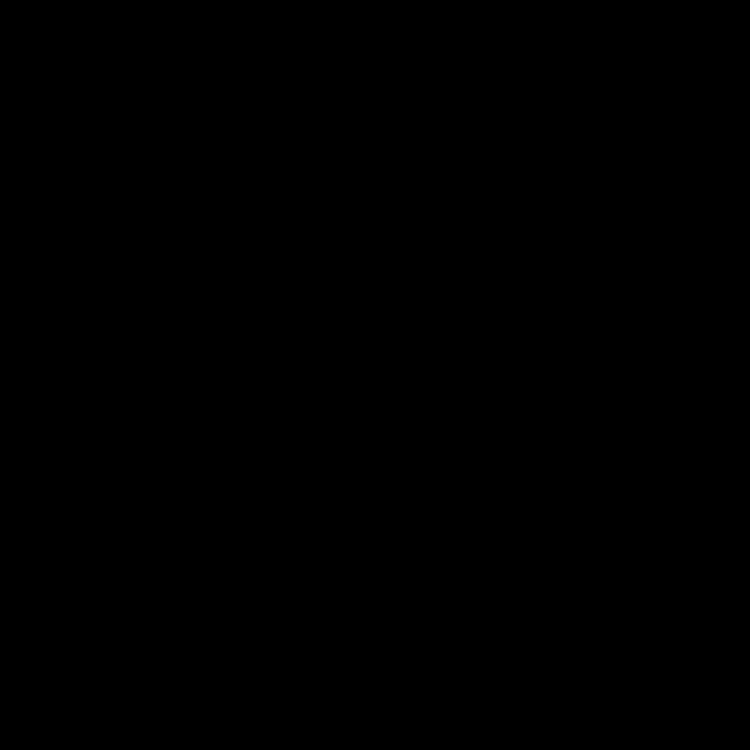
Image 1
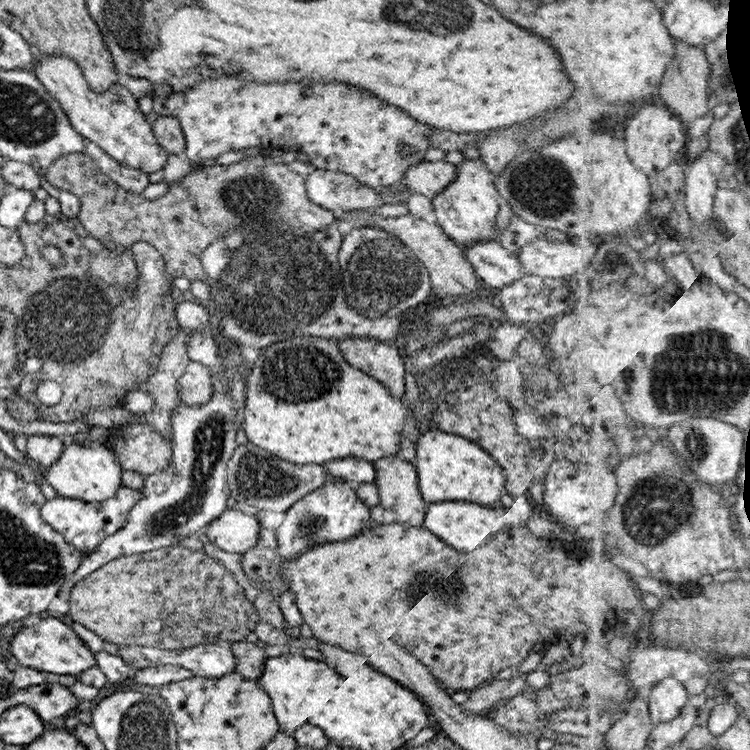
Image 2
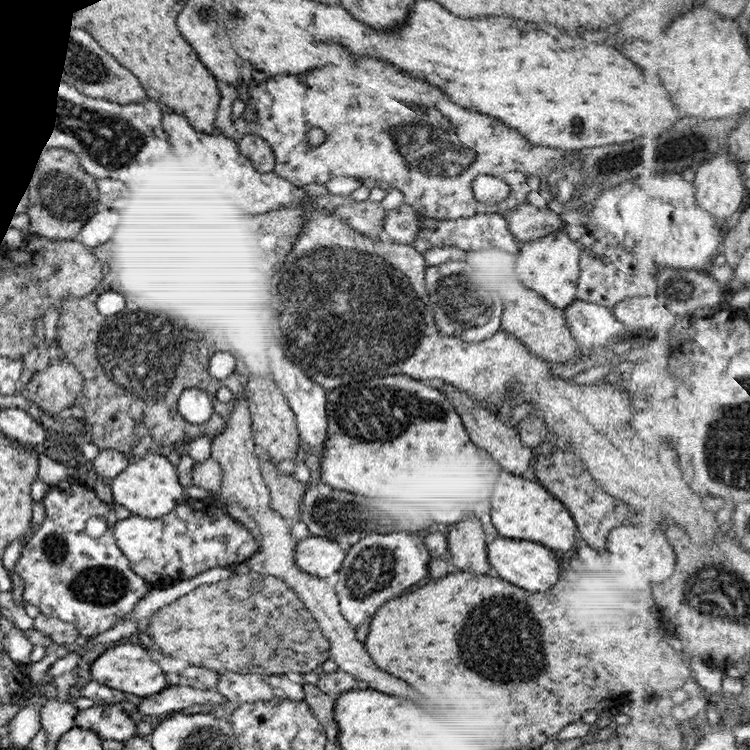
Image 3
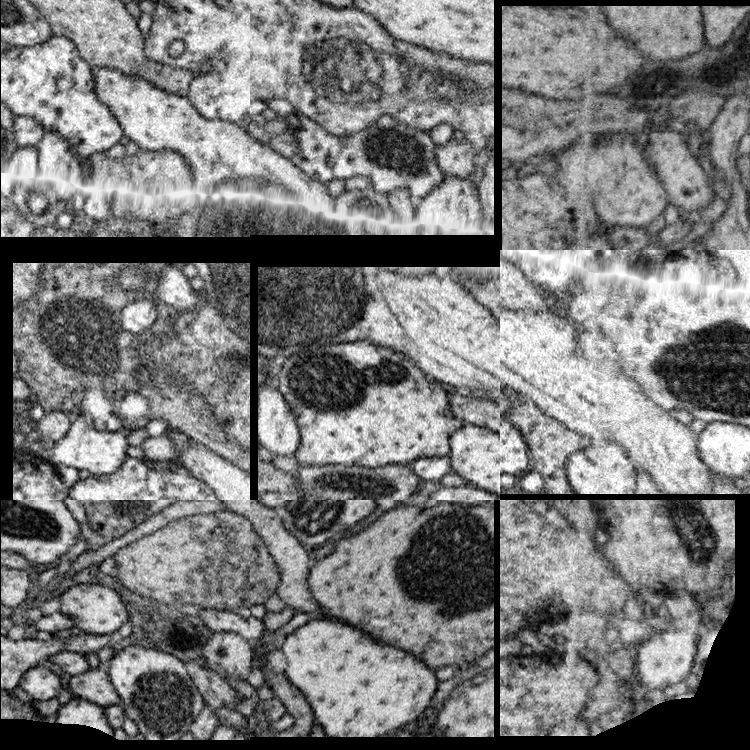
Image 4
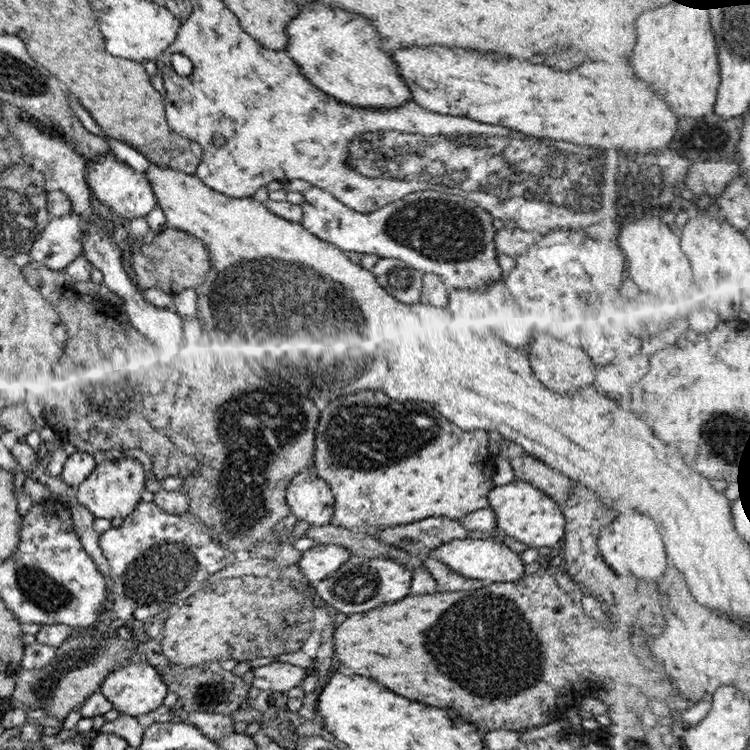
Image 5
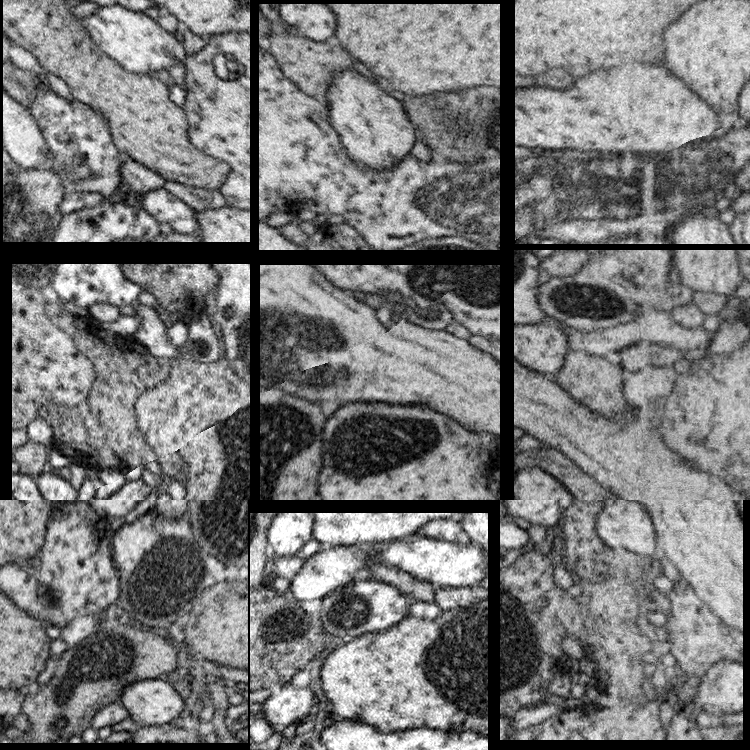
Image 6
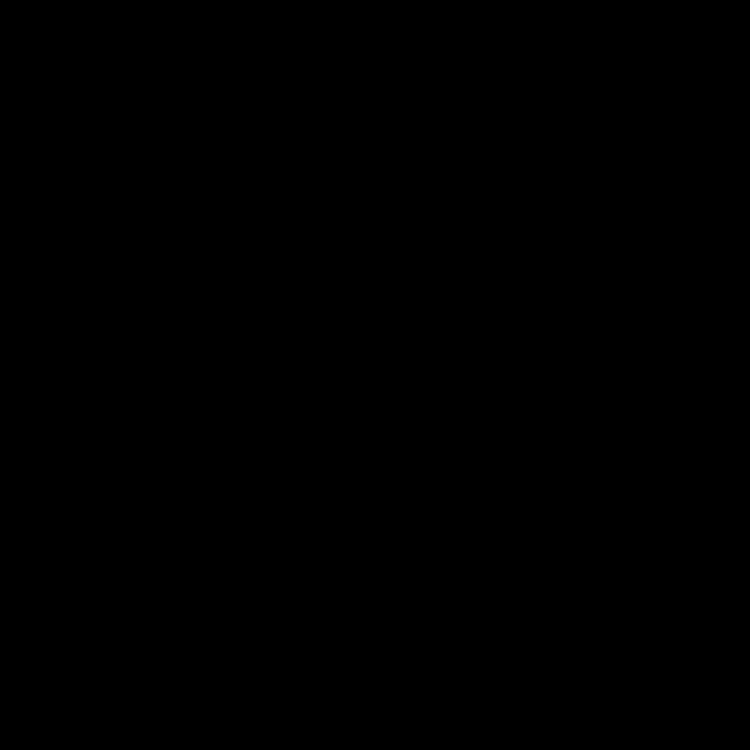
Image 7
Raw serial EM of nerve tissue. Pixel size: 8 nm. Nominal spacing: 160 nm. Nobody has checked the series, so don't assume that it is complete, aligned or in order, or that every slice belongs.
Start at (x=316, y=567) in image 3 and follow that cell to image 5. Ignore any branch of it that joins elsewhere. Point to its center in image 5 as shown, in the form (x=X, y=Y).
(x=320, y=560)

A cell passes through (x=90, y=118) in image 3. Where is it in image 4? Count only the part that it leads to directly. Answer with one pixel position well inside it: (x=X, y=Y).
(x=49, y=81)

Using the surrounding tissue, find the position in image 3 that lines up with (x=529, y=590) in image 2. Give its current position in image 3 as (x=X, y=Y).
(x=574, y=653)

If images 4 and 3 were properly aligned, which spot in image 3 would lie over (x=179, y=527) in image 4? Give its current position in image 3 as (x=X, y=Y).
(x=231, y=586)

